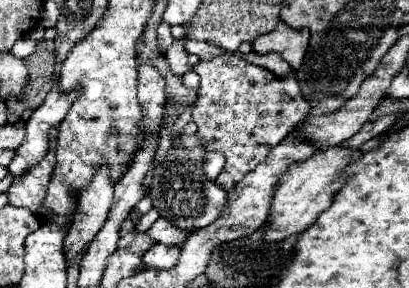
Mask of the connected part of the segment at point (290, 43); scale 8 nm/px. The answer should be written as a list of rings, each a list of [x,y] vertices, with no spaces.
[[[278,22],[278,26],[264,36],[258,36],[252,46],[254,52],[278,52],[294,70],[298,70],[298,66],[302,64],[302,58],[306,54],[306,46],[308,46],[308,38],[310,32],[306,28],[290,28],[284,22]]]

